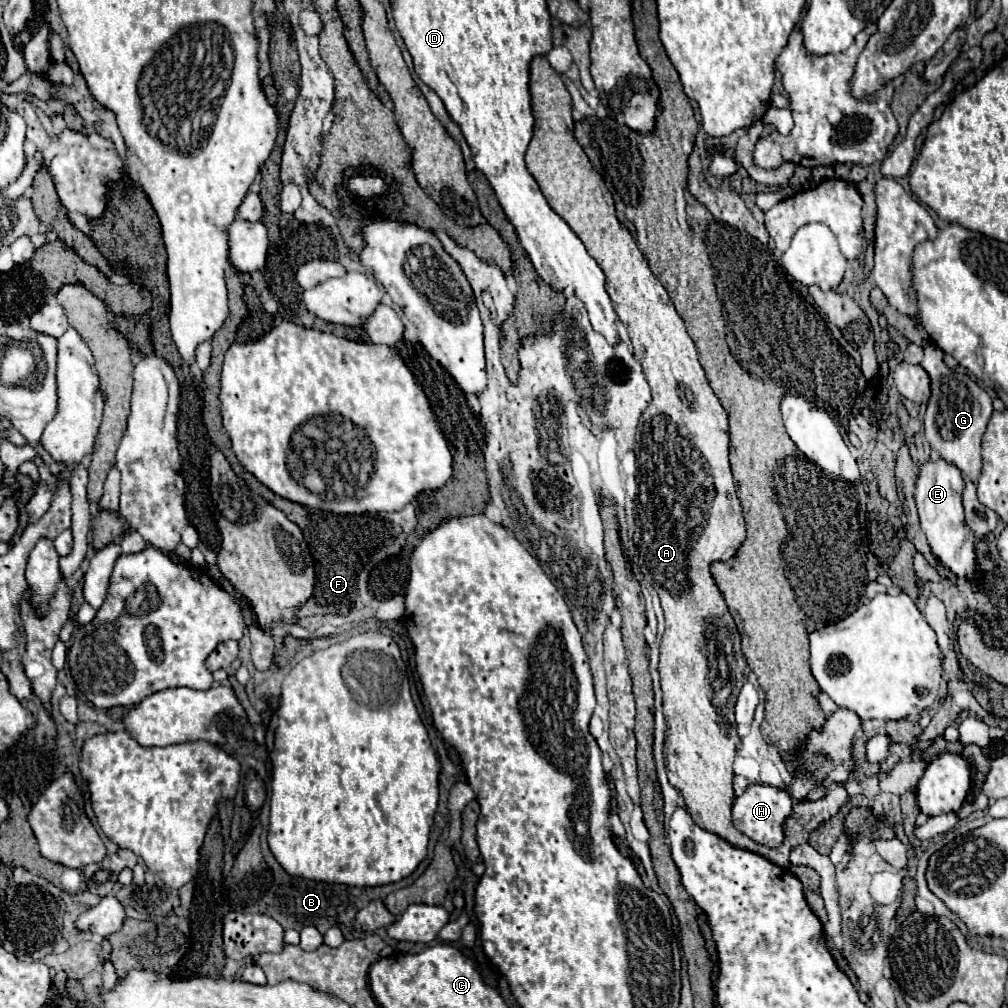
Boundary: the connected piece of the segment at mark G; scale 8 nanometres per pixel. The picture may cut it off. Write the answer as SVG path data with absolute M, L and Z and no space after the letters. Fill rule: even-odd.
M924 344L924 360L920 366L930 374L932 396L924 414L924 434L930 446L950 464L958 466L966 480L978 482L982 474L982 436L992 418L992 398L968 374L950 370L942 360L942 350Z

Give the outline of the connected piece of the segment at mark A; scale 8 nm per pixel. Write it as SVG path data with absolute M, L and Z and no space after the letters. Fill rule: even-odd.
M536 56L530 64L530 94L532 94L532 114L536 118L534 138L526 152L526 166L530 174L536 178L542 194L546 196L552 210L566 220L566 224L576 232L576 236L584 242L588 254L598 262L598 266L606 274L606 290L614 302L620 322L626 326L632 346L636 350L638 360L642 362L644 376L652 390L652 402L648 404L644 418L636 430L636 464L638 464L638 498L636 498L636 530L634 530L634 544L640 556L640 568L648 572L648 578L654 590L660 596L664 616L666 616L666 632L662 638L660 648L660 684L664 692L664 714L668 720L668 736L664 744L664 758L668 780L676 786L684 802L688 806L690 816L694 822L724 838L728 844L736 848L750 850L774 862L776 866L788 869L789 856L792 849L808 840L808 834L820 824L828 822L842 807L842 801L848 800L848 793L842 784L834 784L826 796L818 800L804 800L794 804L792 814L784 820L784 842L778 848L760 846L750 838L744 838L736 826L732 826L732 798L734 796L734 758L738 750L738 726L734 720L734 704L740 686L744 686L746 676L744 670L748 668L746 656L742 652L740 634L734 624L732 614L724 602L720 588L716 586L710 566L712 562L728 562L732 560L746 538L746 522L740 500L736 496L736 486L730 470L728 448L730 448L730 434L728 434L728 414L718 402L716 394L712 392L704 368L698 362L696 346L686 332L684 320L678 316L666 288L660 280L652 274L646 258L636 246L636 240L628 230L622 230L616 210L614 198L606 188L602 176L594 170L588 156L574 140L572 134L572 98L562 82L560 74L552 70L546 56Z

